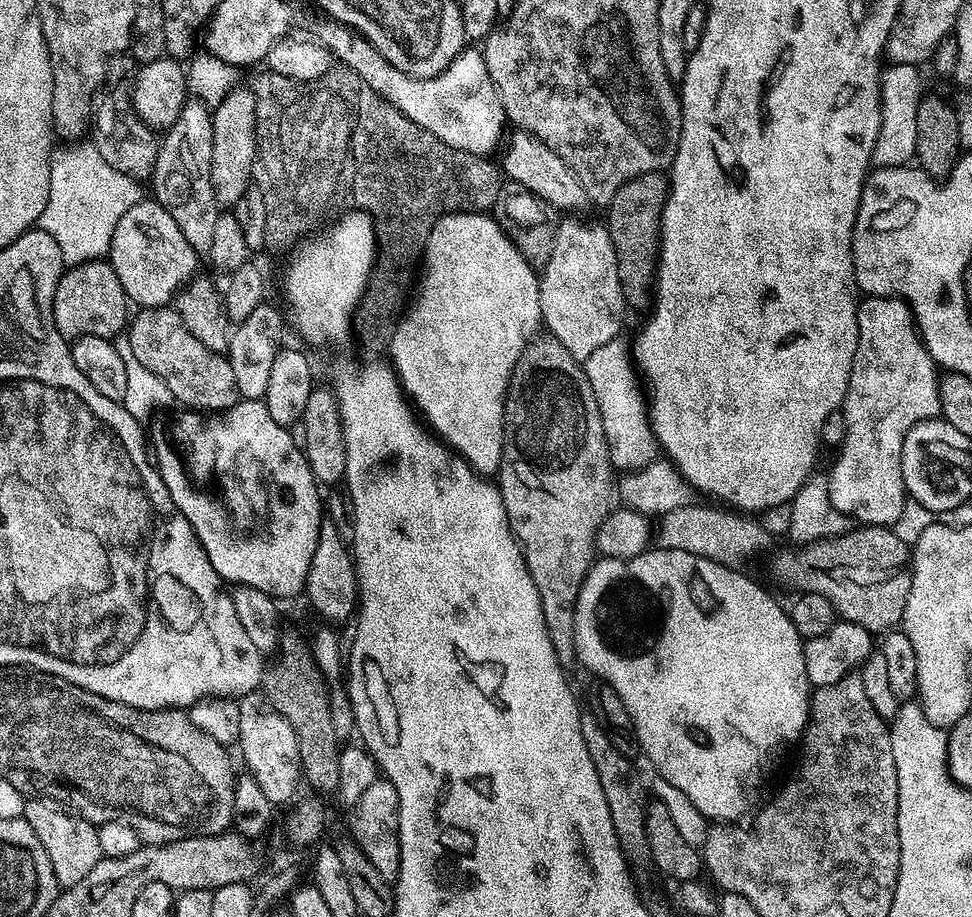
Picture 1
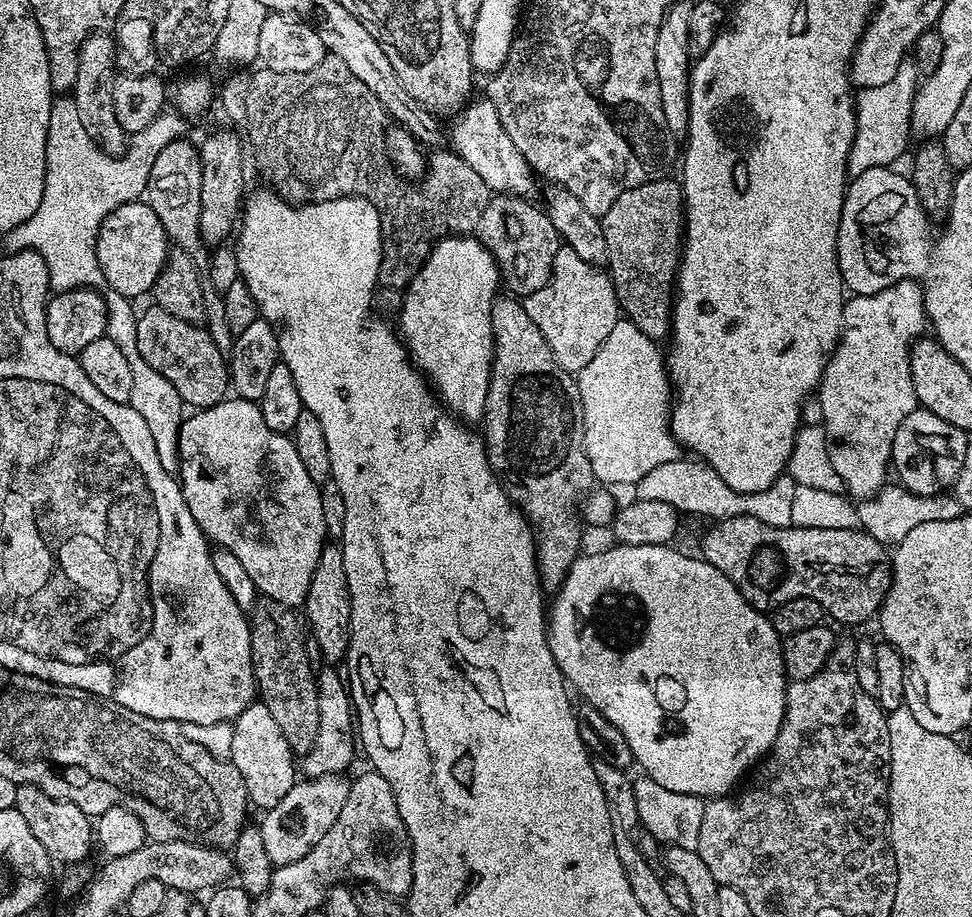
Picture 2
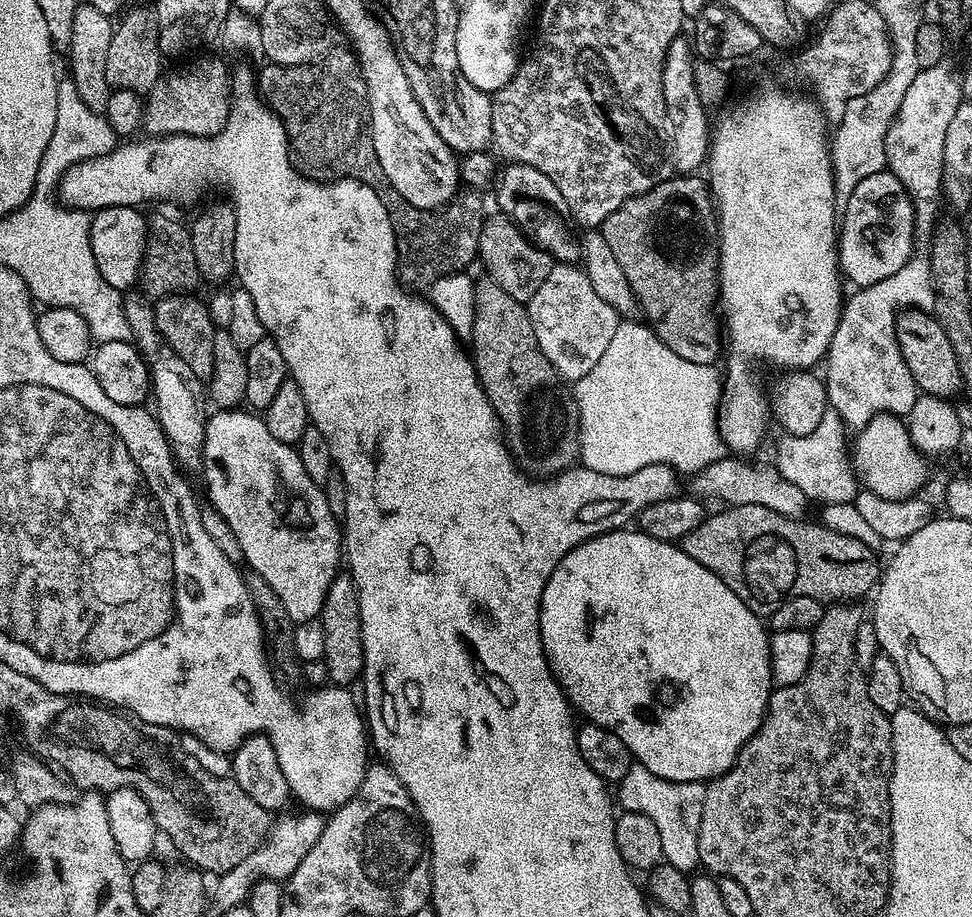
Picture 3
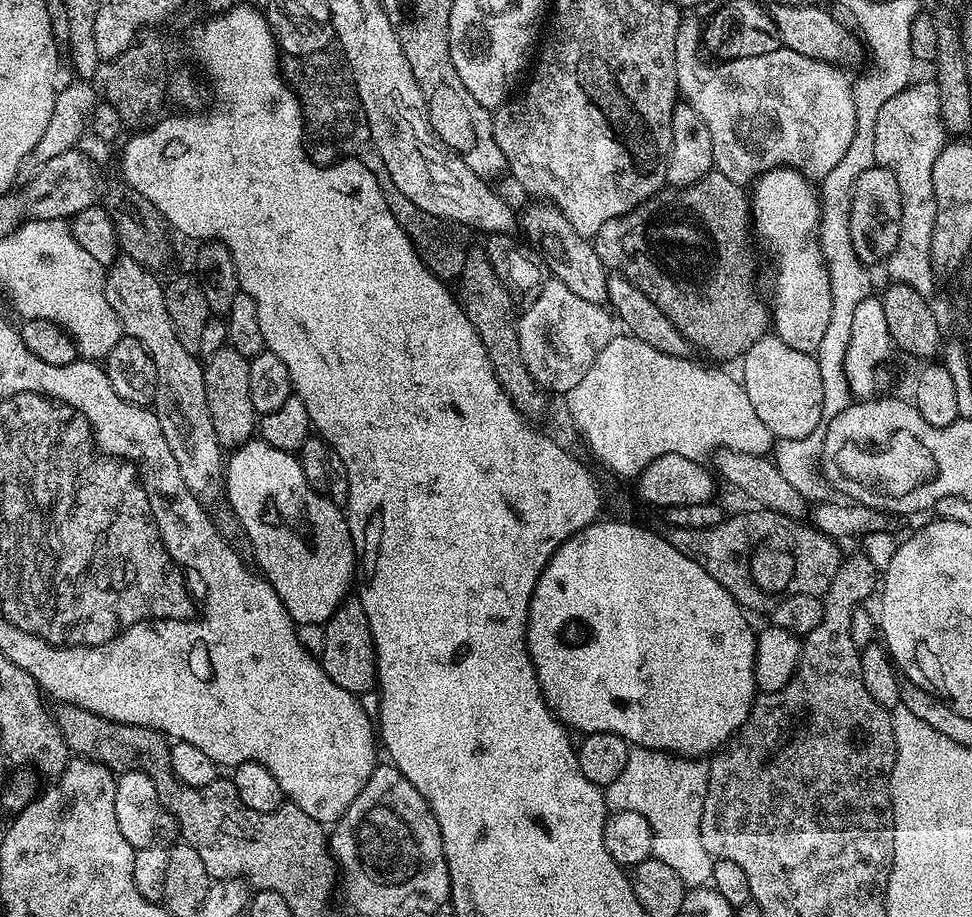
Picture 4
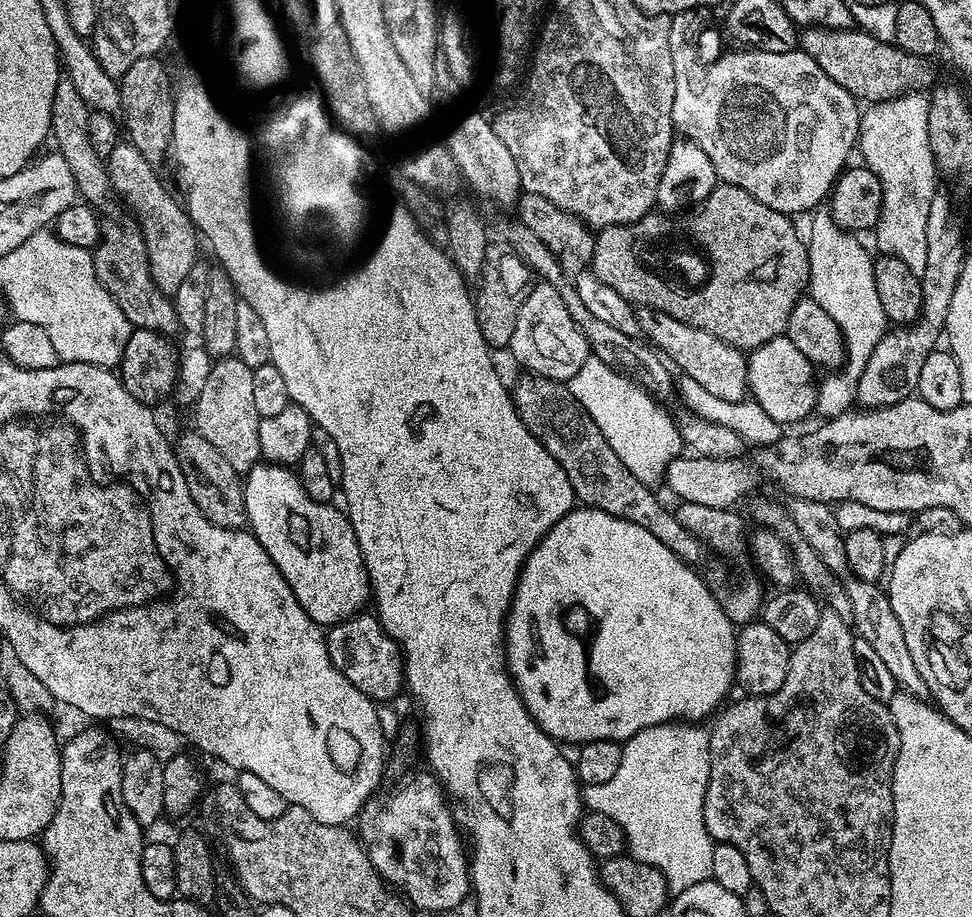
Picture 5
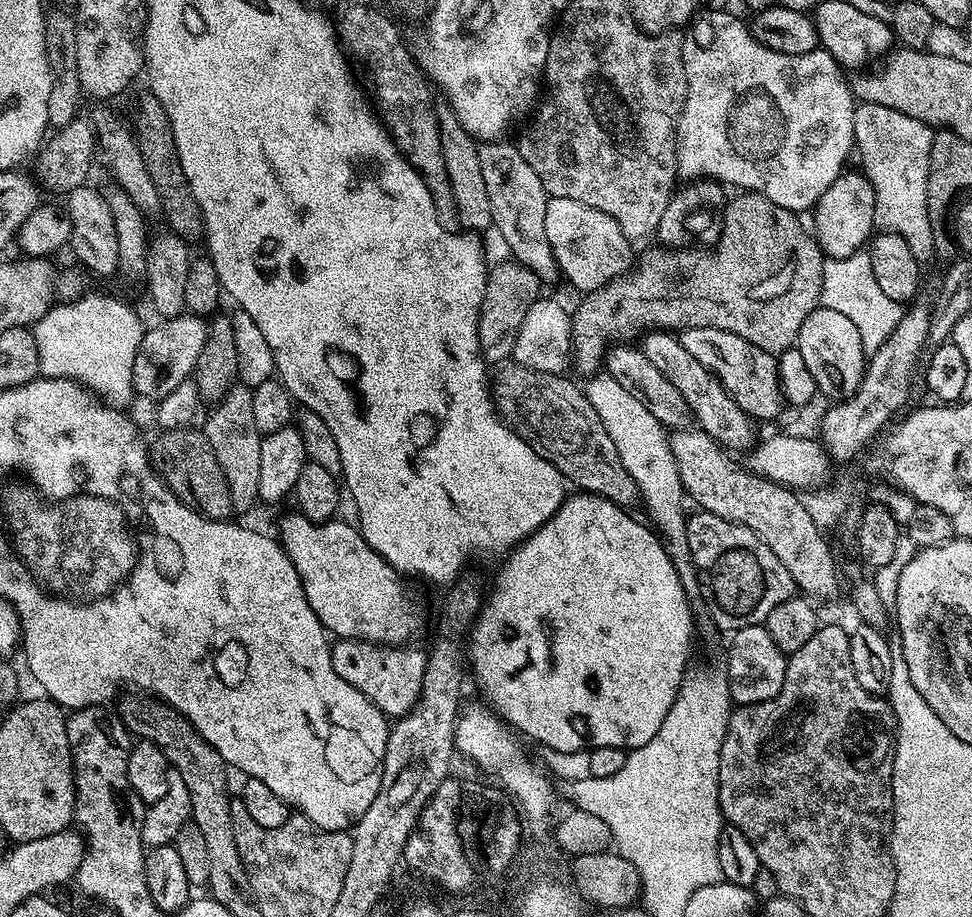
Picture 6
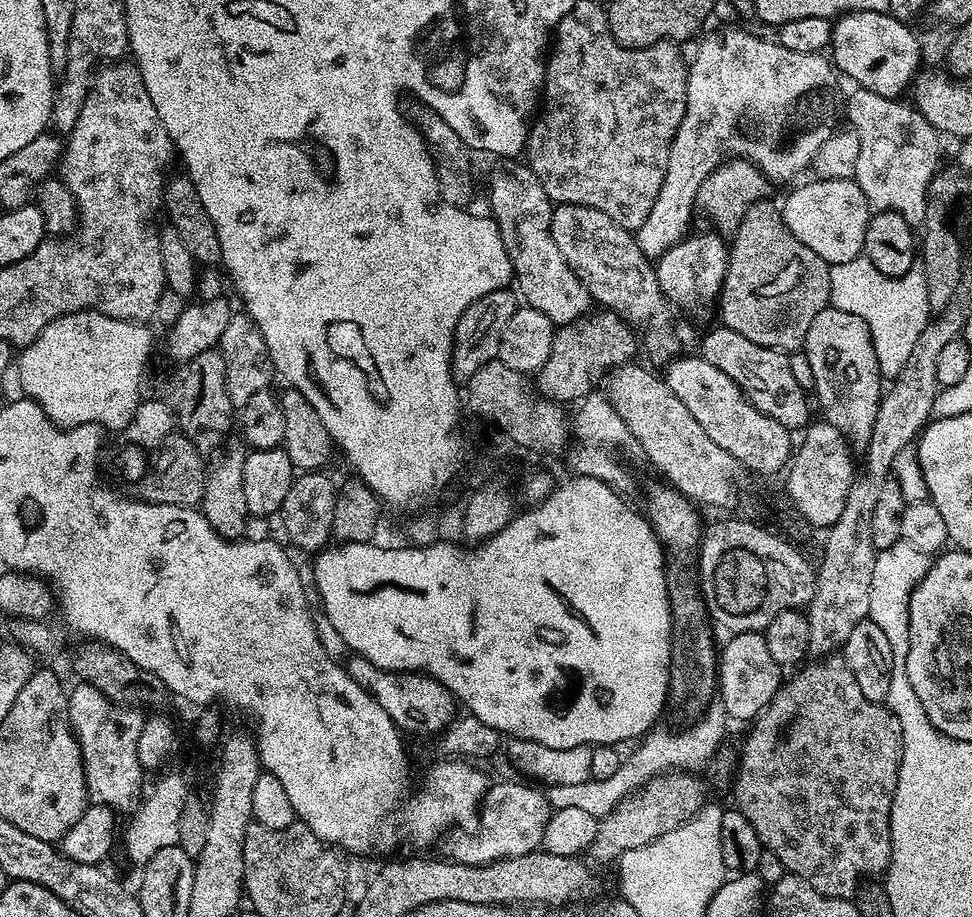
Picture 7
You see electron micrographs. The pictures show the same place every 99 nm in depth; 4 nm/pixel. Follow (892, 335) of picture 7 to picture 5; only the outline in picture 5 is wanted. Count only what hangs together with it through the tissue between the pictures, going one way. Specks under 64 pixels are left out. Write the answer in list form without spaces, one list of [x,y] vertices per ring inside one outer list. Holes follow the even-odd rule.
[[[827,207],[815,209],[812,218],[808,236],[806,232],[808,245],[806,288],[811,300],[818,302],[818,306],[822,306],[822,310],[826,310],[830,318],[834,318],[840,335],[844,337],[842,367],[829,371],[828,377],[825,380],[821,379],[818,384],[819,396],[815,411],[821,413],[821,417],[831,418],[849,411],[856,404],[858,378],[862,378],[862,370],[866,370],[866,362],[870,362],[870,354],[874,354],[874,346],[878,346],[878,342],[884,337],[890,321],[882,310],[878,286],[874,282],[874,256],[860,245],[858,237],[851,236],[846,229],[836,225],[837,217]]]

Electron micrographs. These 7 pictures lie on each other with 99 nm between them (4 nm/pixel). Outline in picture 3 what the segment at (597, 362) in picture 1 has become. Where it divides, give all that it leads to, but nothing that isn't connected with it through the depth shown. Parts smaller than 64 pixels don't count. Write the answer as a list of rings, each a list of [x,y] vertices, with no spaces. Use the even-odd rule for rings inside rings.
[[[624,318],[617,323],[614,338],[610,338],[610,346],[606,346],[602,358],[598,358],[594,370],[575,381],[574,395],[580,415],[579,463],[598,470],[598,474],[629,476],[634,470],[655,464],[668,464],[680,474],[697,474],[726,456],[718,423],[721,373],[711,364],[688,362],[674,354],[648,324],[639,319]]]

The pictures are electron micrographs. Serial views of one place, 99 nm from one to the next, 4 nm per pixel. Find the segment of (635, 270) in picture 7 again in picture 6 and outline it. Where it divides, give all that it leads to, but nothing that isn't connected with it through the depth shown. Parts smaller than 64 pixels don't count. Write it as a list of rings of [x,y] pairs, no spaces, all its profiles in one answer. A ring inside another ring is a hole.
[[[549,197],[543,229],[555,256],[559,273],[565,276],[576,289],[582,290],[581,293],[587,294],[593,292],[594,289],[600,289],[602,285],[608,284],[612,279],[625,275],[633,265],[634,256],[630,254],[632,242],[628,236],[622,234],[618,222],[614,221],[614,218],[606,214],[605,211],[596,210],[586,206],[585,203],[577,202],[572,198]]]

